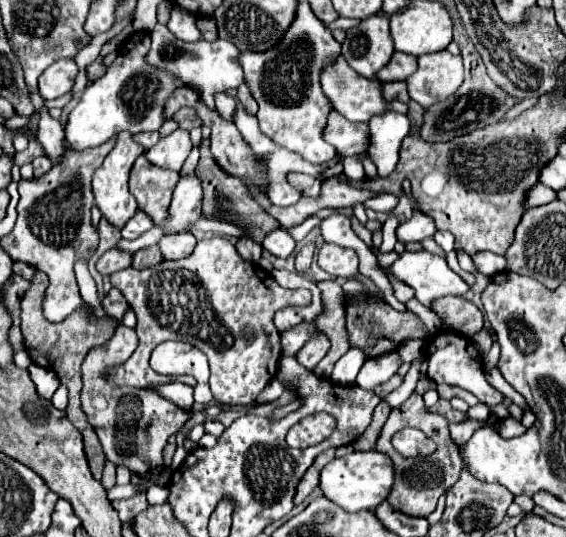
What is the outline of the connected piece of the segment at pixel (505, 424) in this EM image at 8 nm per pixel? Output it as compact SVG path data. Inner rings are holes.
M506 418L506 420L502 420L500 426L498 426L498 434L505 439L520 436L524 434L524 432L526 432L526 428L524 428L518 420L514 420L514 418Z

